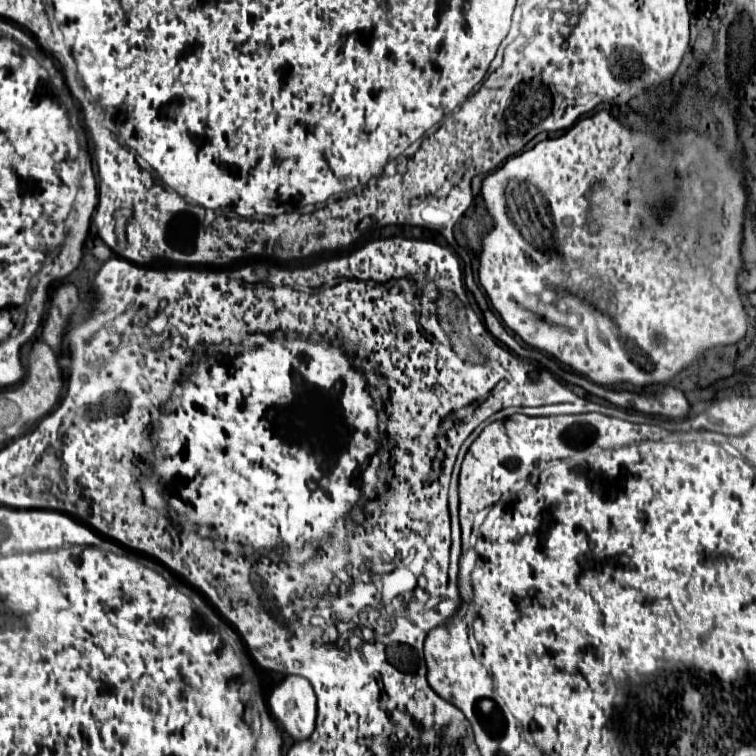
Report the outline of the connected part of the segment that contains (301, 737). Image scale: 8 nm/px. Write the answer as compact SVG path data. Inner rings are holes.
M289 675L269 695L275 721L295 741L305 741L315 731L315 693L307 679Z

